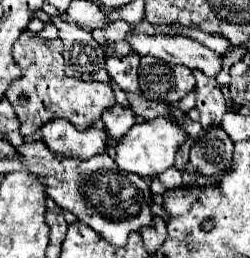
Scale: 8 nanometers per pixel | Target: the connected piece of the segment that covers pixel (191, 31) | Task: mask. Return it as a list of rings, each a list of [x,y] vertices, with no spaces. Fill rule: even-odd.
[[[174,23],[172,27],[172,35],[184,35],[184,37],[190,37],[190,39],[196,39],[200,43],[204,43],[206,47],[210,47],[212,51],[220,53],[220,55],[226,55],[234,45],[228,43],[228,39],[224,39],[222,35],[218,33],[208,33],[208,31],[202,31],[198,27],[184,27],[180,23]]]

